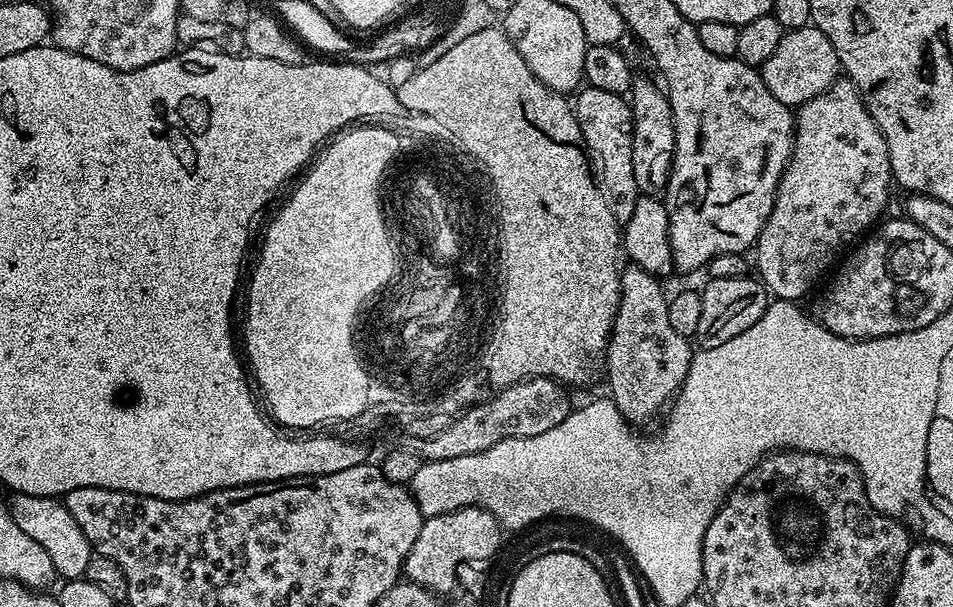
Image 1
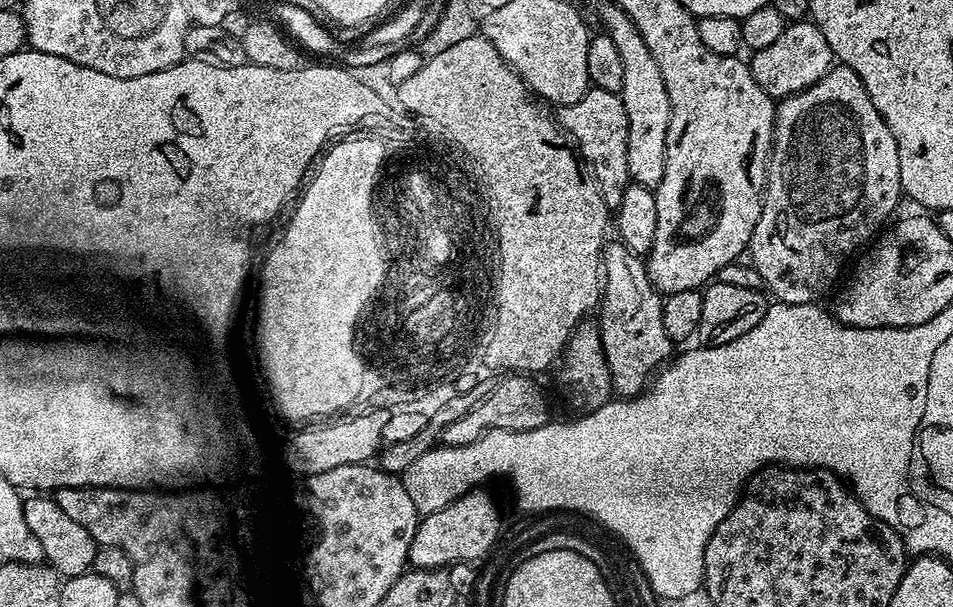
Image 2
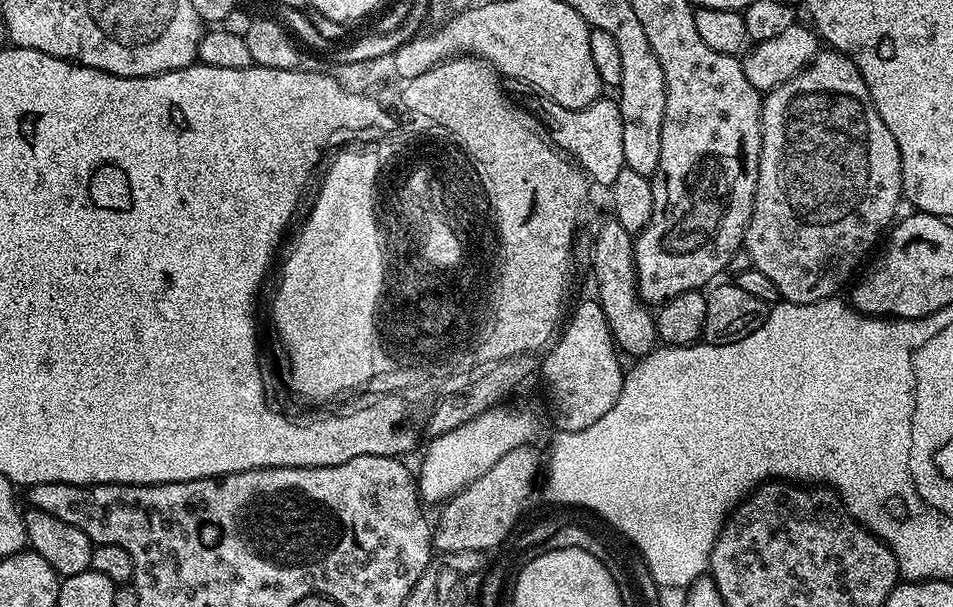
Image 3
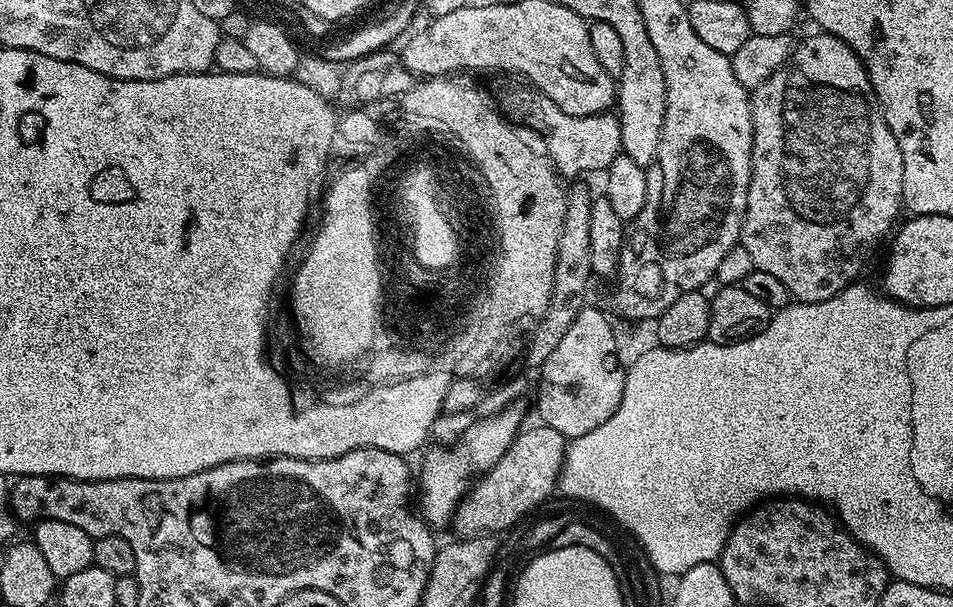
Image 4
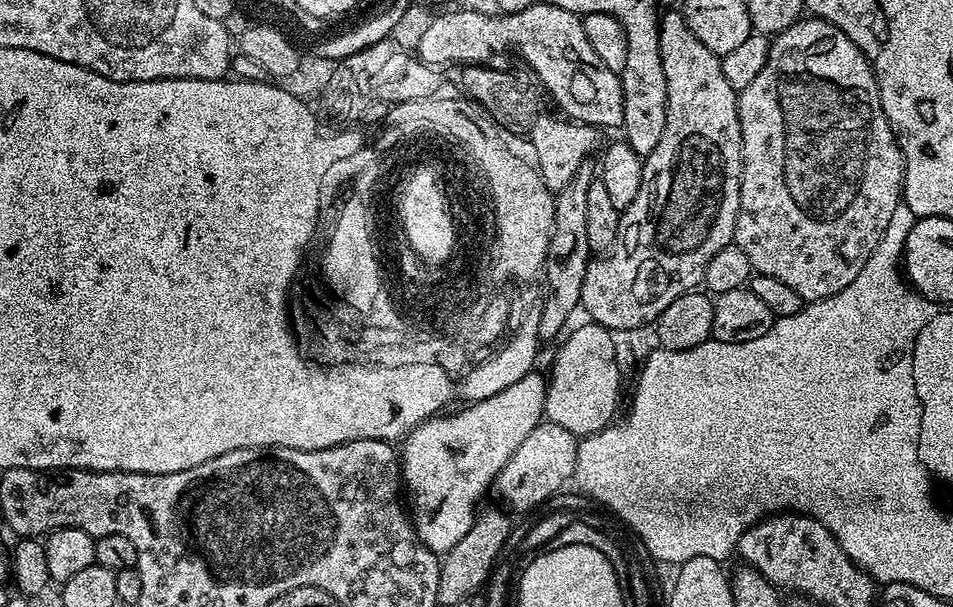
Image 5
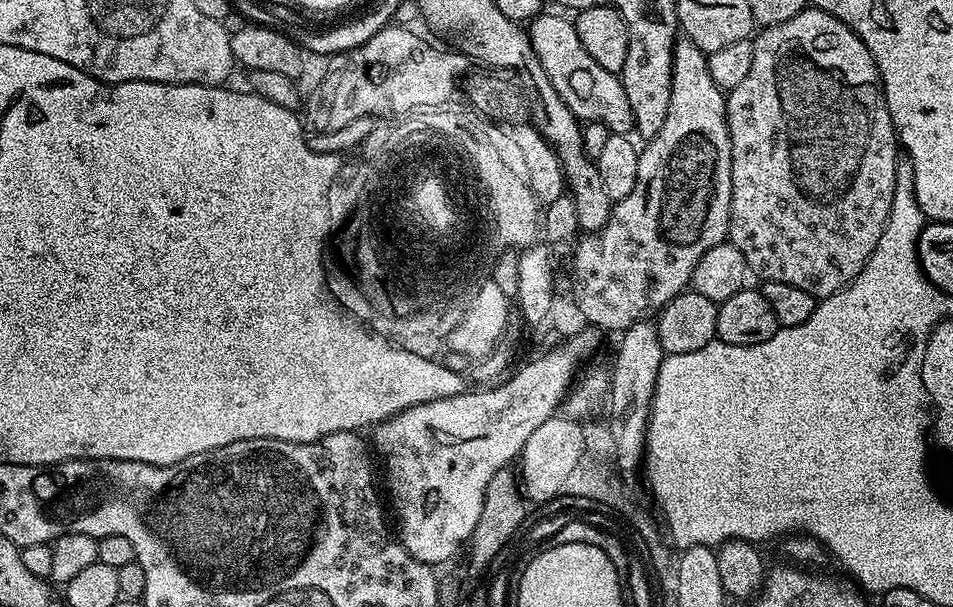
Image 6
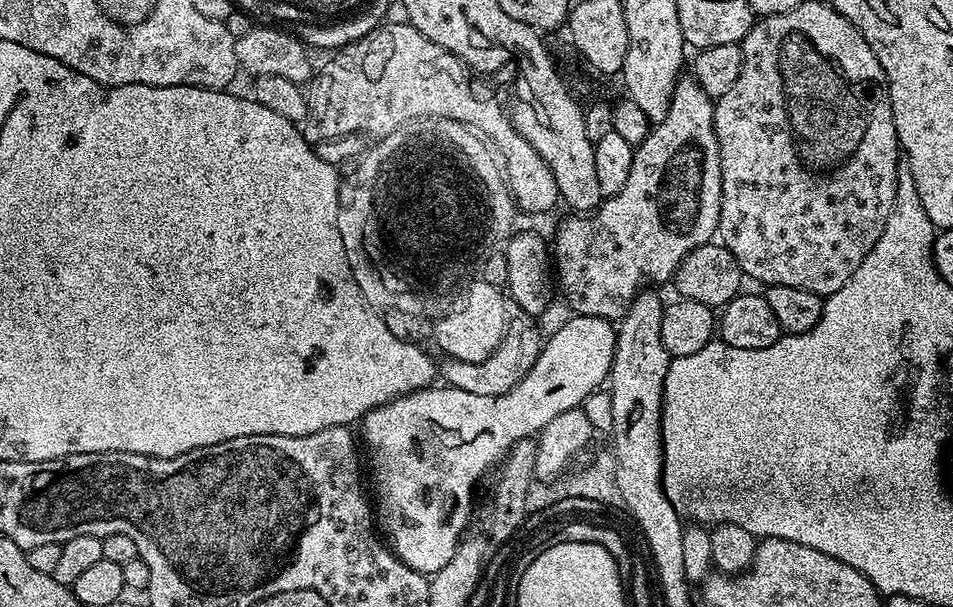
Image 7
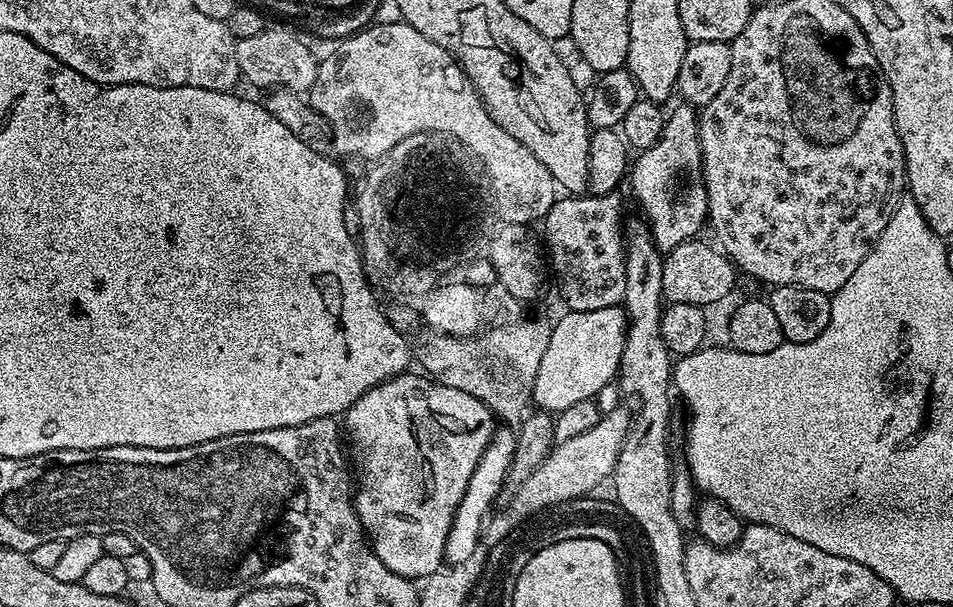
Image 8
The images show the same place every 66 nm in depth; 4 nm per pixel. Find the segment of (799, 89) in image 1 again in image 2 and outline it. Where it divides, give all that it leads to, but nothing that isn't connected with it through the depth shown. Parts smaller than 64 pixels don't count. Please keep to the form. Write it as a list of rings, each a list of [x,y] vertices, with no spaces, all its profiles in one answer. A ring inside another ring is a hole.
[[[808,18],[789,23],[771,46],[752,52],[750,58],[754,82],[758,82],[758,86],[762,86],[762,90],[766,90],[766,94],[773,98],[793,96],[814,86],[834,67],[834,57],[830,42],[826,42],[826,34],[822,34],[822,30],[818,30],[818,26]]]

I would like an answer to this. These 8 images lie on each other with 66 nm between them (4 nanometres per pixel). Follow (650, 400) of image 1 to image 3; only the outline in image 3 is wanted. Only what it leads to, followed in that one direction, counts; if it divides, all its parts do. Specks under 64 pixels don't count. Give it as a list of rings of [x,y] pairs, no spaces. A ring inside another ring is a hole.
[[[615,218],[608,221],[596,232],[596,241],[590,244],[592,259],[590,269],[596,275],[595,299],[605,311],[610,334],[617,349],[625,357],[641,358],[657,347],[656,318],[653,309],[640,299],[640,290],[636,286],[636,246],[633,233],[626,230]]]

